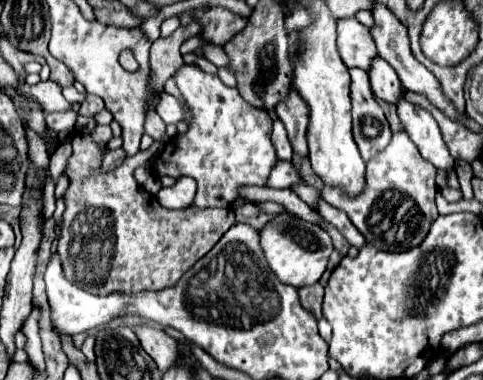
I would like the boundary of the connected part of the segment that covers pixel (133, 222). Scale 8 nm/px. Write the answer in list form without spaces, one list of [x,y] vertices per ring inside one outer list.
[[[78,134],[74,138],[74,154],[68,158],[66,168],[62,174],[68,176],[70,184],[64,192],[66,212],[62,222],[62,236],[58,240],[58,256],[62,262],[64,276],[80,286],[82,290],[96,294],[96,296],[108,296],[114,292],[120,294],[134,294],[144,290],[162,290],[174,286],[182,274],[194,266],[206,252],[212,250],[212,246],[222,238],[222,234],[236,222],[232,210],[224,208],[212,208],[212,210],[168,210],[162,208],[156,200],[156,196],[148,194],[138,182],[134,180],[134,168],[150,164],[154,160],[156,152],[162,148],[160,142],[154,142],[150,150],[138,152],[124,160],[118,168],[112,168],[108,172],[102,170],[102,146],[96,144],[88,134]]]

